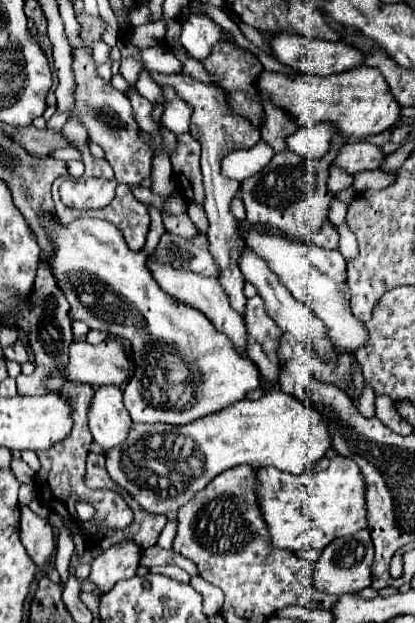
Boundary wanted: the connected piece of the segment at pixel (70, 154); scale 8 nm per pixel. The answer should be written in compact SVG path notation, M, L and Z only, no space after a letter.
M58 148L50 156L56 160L80 160L80 152L74 148Z

